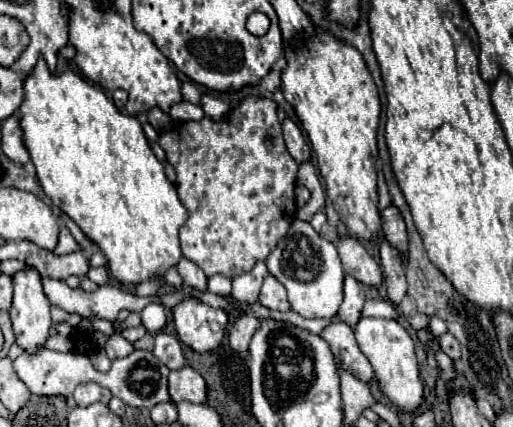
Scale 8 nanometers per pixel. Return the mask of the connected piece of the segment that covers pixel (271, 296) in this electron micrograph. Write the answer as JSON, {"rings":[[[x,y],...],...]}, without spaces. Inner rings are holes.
{"rings":[[[268,275],[264,279],[264,285],[262,285],[262,291],[260,291],[260,303],[268,309],[276,309],[276,311],[288,311],[290,309],[290,303],[288,303],[288,297],[286,297],[286,289],[282,283],[276,281],[276,277]]]}

